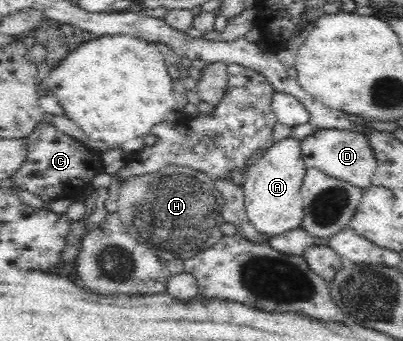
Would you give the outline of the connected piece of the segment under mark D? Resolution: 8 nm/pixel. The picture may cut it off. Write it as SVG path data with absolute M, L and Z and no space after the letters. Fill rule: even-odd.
M316 128L315 131L301 140L301 153L304 164L326 173L338 180L349 182L361 189L372 185L372 173L376 170L376 157L368 139L360 133L340 128Z

